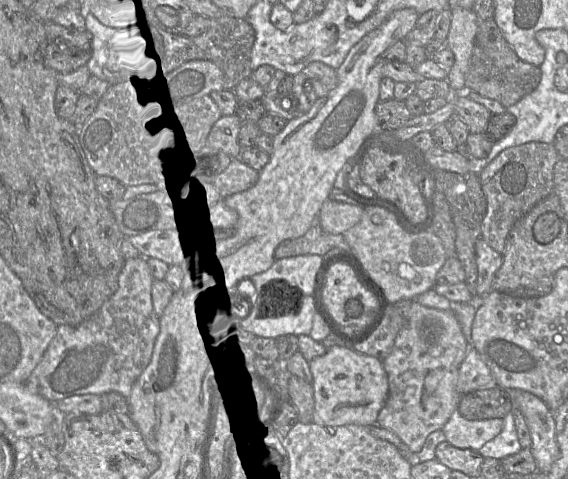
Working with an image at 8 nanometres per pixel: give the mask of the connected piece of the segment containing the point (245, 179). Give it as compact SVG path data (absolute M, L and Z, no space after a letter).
M234 158L214 177L213 183L220 193L220 198L223 199L248 190L257 182L258 177L257 170L240 158Z

